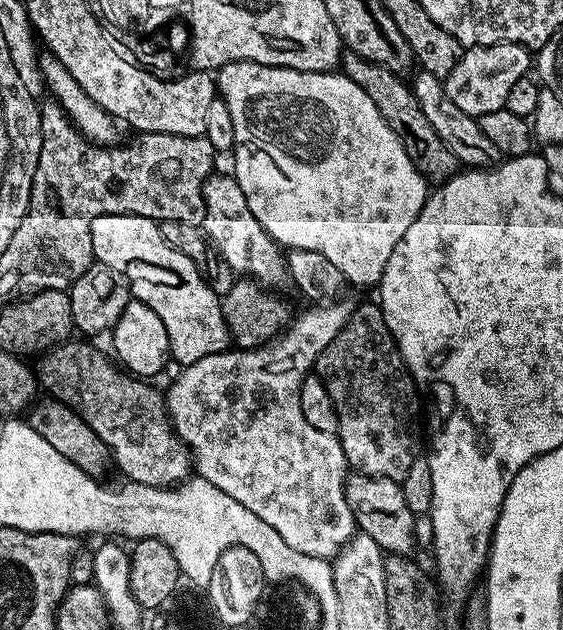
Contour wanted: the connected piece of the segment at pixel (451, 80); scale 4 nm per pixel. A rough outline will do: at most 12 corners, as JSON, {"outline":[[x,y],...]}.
{"outline":[[524,45],[464,48],[443,81],[470,117],[504,108],[528,76]]}

